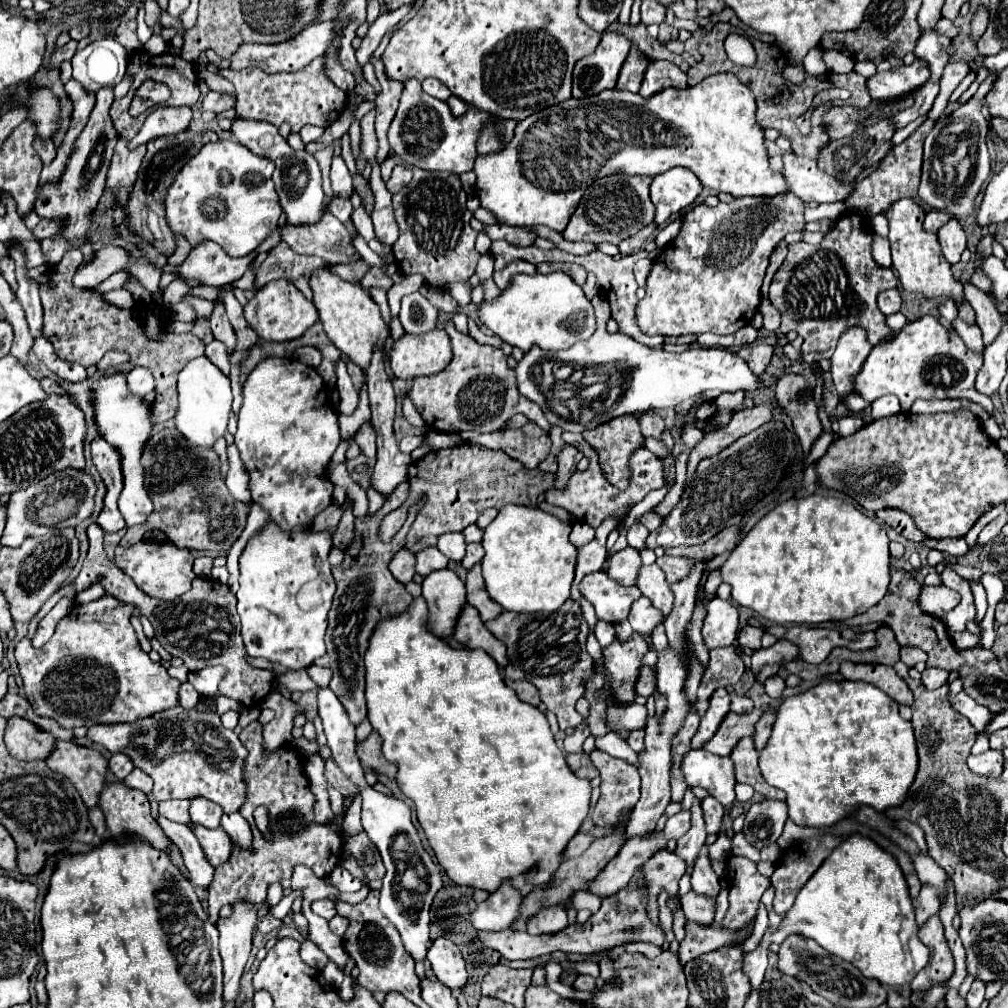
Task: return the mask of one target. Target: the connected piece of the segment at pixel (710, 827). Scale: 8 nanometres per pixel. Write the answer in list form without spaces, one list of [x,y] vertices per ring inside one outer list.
[[[715,797],[703,799],[701,805],[703,805],[703,813],[705,813],[707,833],[709,835],[717,835],[719,829],[721,829],[721,821],[723,821],[723,815],[725,815],[725,807]]]

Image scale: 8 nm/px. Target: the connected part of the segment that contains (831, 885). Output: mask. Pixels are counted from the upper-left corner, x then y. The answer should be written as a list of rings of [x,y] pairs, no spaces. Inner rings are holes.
[[[851,835],[799,891],[795,905],[781,923],[777,927],[769,925],[759,947],[743,955],[743,971],[747,971],[753,989],[757,989],[767,969],[769,945],[801,933],[815,939],[831,955],[853,963],[867,979],[877,979],[887,987],[899,987],[911,983],[929,961],[929,949],[921,943],[917,931],[909,889],[895,857],[871,839]]]

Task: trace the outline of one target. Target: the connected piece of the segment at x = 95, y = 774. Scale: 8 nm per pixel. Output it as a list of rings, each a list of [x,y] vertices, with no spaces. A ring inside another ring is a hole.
[[[57,741],[55,753],[47,759],[47,765],[63,773],[75,789],[79,789],[89,809],[97,807],[107,775],[107,759],[99,751],[75,745],[73,741]]]

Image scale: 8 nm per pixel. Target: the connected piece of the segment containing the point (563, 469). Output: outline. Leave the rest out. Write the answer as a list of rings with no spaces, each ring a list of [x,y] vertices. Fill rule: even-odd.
[[[565,445],[565,449],[561,451],[561,455],[557,457],[559,461],[559,469],[555,473],[555,489],[565,489],[569,483],[569,477],[575,473],[577,463],[583,455],[579,451],[575,451],[571,445]]]

